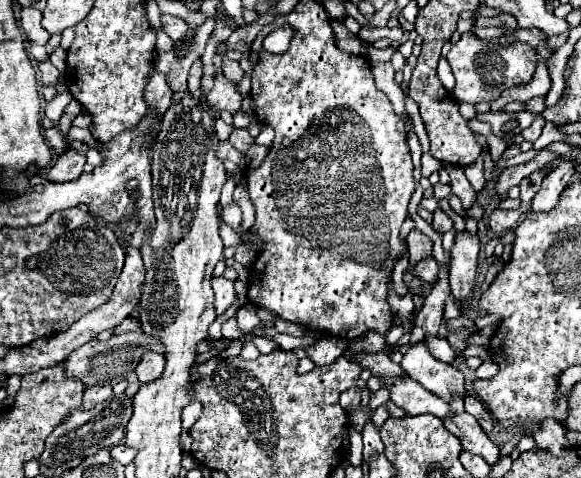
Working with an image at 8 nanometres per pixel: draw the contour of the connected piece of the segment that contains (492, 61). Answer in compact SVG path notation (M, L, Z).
M467 32L461 36L461 40L449 50L447 60L451 64L453 76L455 76L455 90L453 98L459 102L491 102L499 98L499 94L505 88L511 88L515 84L529 82L535 72L535 50L523 42L515 42L509 48L501 48L497 44L479 40L473 32Z

